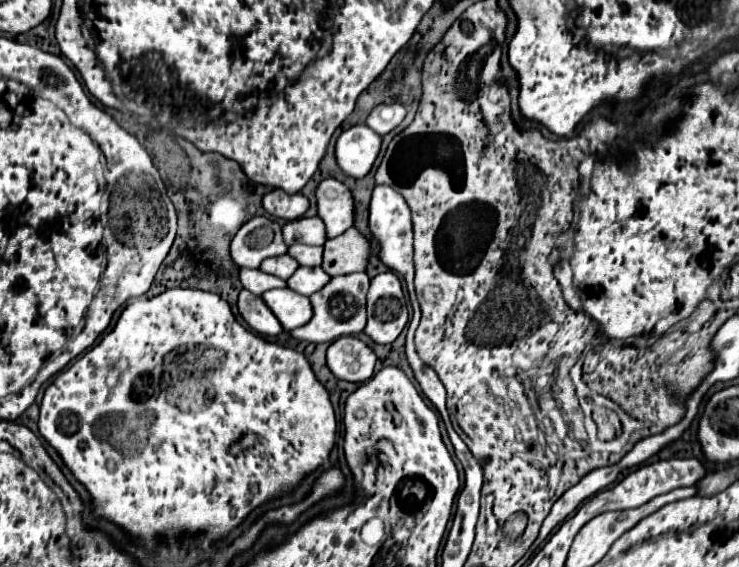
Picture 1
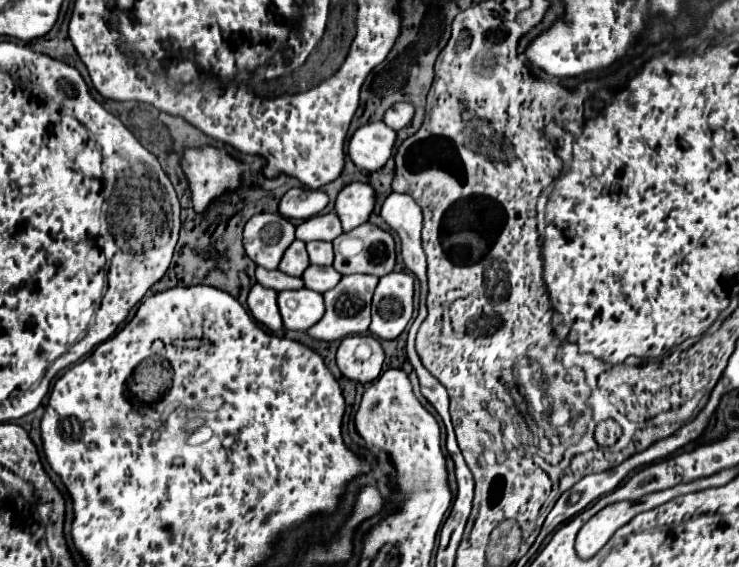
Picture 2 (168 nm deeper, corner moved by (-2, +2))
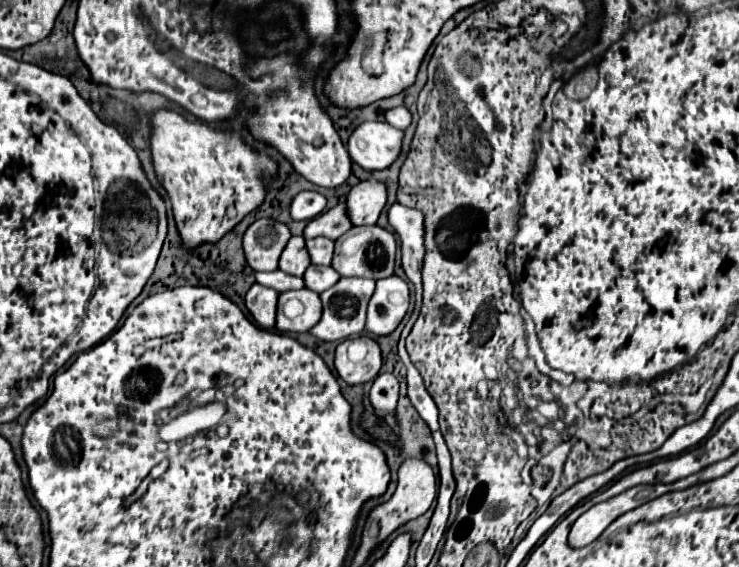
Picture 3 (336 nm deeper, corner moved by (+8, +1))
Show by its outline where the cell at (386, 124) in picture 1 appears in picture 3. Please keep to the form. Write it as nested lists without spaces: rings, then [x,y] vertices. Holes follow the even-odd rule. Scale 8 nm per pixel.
[[[398,106],[398,108],[392,108],[386,112],[386,122],[392,124],[394,128],[400,128],[400,130],[406,130],[412,122],[412,114],[406,106]]]

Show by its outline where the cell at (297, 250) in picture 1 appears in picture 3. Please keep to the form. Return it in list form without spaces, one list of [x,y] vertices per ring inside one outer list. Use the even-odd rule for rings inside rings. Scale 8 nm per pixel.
[[[312,238],[306,240],[306,248],[310,252],[312,264],[320,264],[320,266],[330,266],[332,264],[332,254],[334,254],[334,240],[330,238]]]

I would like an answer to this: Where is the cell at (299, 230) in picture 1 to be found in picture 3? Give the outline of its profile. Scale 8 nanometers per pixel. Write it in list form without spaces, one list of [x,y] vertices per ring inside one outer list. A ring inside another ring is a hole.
[[[338,204],[326,212],[322,212],[320,216],[316,216],[314,220],[308,222],[306,230],[304,230],[304,238],[316,238],[316,236],[324,236],[324,238],[340,238],[342,234],[346,234],[352,228],[352,222],[348,218],[348,210],[346,204]]]

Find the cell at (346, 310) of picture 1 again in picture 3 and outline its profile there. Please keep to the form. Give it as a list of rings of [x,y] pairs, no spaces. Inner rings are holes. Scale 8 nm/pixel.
[[[340,278],[332,288],[320,294],[324,312],[322,312],[320,322],[310,330],[310,334],[320,340],[330,340],[330,342],[358,336],[364,330],[366,306],[374,294],[374,288],[376,288],[376,282],[372,282],[370,278]]]

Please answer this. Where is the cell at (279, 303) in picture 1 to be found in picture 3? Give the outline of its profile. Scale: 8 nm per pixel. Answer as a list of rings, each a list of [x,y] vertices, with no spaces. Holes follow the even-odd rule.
[[[308,288],[282,292],[278,298],[276,328],[280,332],[308,332],[314,324],[318,324],[320,316],[320,296]]]

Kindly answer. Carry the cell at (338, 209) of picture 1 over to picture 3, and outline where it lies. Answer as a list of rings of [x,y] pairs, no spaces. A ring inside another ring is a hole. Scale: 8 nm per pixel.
[[[364,180],[356,184],[348,194],[348,212],[354,226],[372,226],[378,222],[382,208],[388,202],[386,184],[380,180]]]

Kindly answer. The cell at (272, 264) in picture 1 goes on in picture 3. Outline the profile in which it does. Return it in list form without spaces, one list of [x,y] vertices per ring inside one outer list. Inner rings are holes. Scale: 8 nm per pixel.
[[[292,236],[280,256],[280,270],[292,276],[302,276],[310,266],[310,256],[306,250],[306,240],[302,236]]]

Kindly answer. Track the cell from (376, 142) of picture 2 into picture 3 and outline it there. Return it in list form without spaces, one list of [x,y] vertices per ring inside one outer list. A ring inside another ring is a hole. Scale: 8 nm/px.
[[[364,122],[348,140],[348,152],[364,170],[384,170],[402,152],[404,132],[388,122]]]

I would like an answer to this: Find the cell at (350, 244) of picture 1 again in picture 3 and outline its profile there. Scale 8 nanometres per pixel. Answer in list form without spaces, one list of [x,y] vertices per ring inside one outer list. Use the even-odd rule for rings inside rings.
[[[354,226],[354,230],[350,230],[350,232],[356,232],[356,248],[354,248],[354,240],[348,240],[348,236],[338,238],[332,268],[336,268],[336,272],[340,276],[360,276],[360,278],[372,278],[372,280],[392,276],[394,274],[394,260],[396,260],[396,238],[394,238],[394,234],[380,228],[380,226]]]

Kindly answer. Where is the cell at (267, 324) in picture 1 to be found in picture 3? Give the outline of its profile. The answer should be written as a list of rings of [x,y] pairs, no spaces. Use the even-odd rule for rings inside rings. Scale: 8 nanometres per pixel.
[[[254,284],[246,294],[246,308],[252,314],[252,318],[262,328],[274,328],[276,324],[276,300],[278,292],[272,288],[264,288],[260,284]]]

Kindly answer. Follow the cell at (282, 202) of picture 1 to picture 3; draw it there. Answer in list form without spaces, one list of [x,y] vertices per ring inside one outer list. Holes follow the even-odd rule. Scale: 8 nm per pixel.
[[[300,192],[290,206],[294,220],[312,220],[326,208],[326,198],[320,192]]]

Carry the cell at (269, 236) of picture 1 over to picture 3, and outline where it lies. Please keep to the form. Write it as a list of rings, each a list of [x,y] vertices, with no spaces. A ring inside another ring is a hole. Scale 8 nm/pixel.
[[[260,218],[244,234],[244,252],[248,266],[254,272],[270,272],[278,268],[278,258],[290,240],[290,230],[286,224]]]

